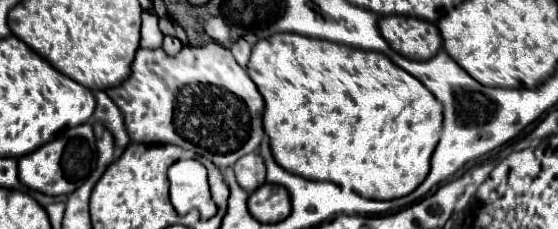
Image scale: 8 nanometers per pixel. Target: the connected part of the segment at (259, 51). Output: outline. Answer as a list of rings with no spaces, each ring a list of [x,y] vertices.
[[[275,33],[275,35],[261,39],[253,45],[247,73],[265,99],[263,125],[265,125],[265,133],[269,135],[269,143],[271,143],[271,151],[275,155],[275,161],[281,167],[285,167],[287,171],[291,171],[295,175],[303,175],[307,179],[315,179],[315,181],[333,181],[339,185],[351,185],[359,195],[363,195],[367,199],[379,199],[379,201],[405,197],[411,191],[415,191],[415,187],[419,187],[423,183],[423,179],[427,177],[431,153],[435,151],[435,147],[441,139],[443,107],[413,75],[409,75],[401,67],[395,67],[391,63],[391,59],[387,59],[387,55],[377,53],[377,51],[365,51],[365,49],[349,47],[349,45],[337,45],[337,43],[323,41],[323,39],[311,39],[311,37],[297,35],[297,33]]]

